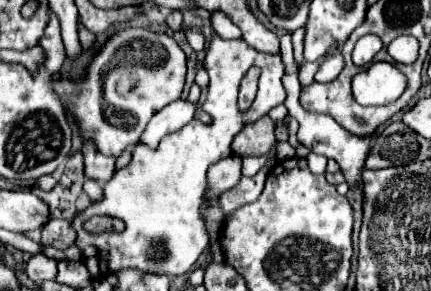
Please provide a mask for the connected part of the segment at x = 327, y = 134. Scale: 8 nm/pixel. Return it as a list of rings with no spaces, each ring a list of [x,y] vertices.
[[[284,33],[280,37],[280,41],[282,41],[282,45],[280,45],[282,59],[284,59],[284,65],[288,65],[286,67],[286,75],[284,75],[284,87],[286,87],[288,97],[286,97],[284,105],[288,107],[288,115],[294,117],[300,123],[298,141],[304,143],[310,151],[314,151],[318,155],[326,155],[326,157],[336,159],[340,169],[342,169],[342,173],[344,173],[344,177],[346,177],[346,183],[350,187],[362,189],[362,171],[364,171],[364,161],[368,157],[368,151],[370,151],[370,137],[356,137],[350,131],[346,131],[344,127],[340,127],[332,117],[304,111],[304,107],[300,105],[300,91],[298,91],[300,83],[298,83],[298,71],[296,71],[294,55],[292,55],[292,33]]]

